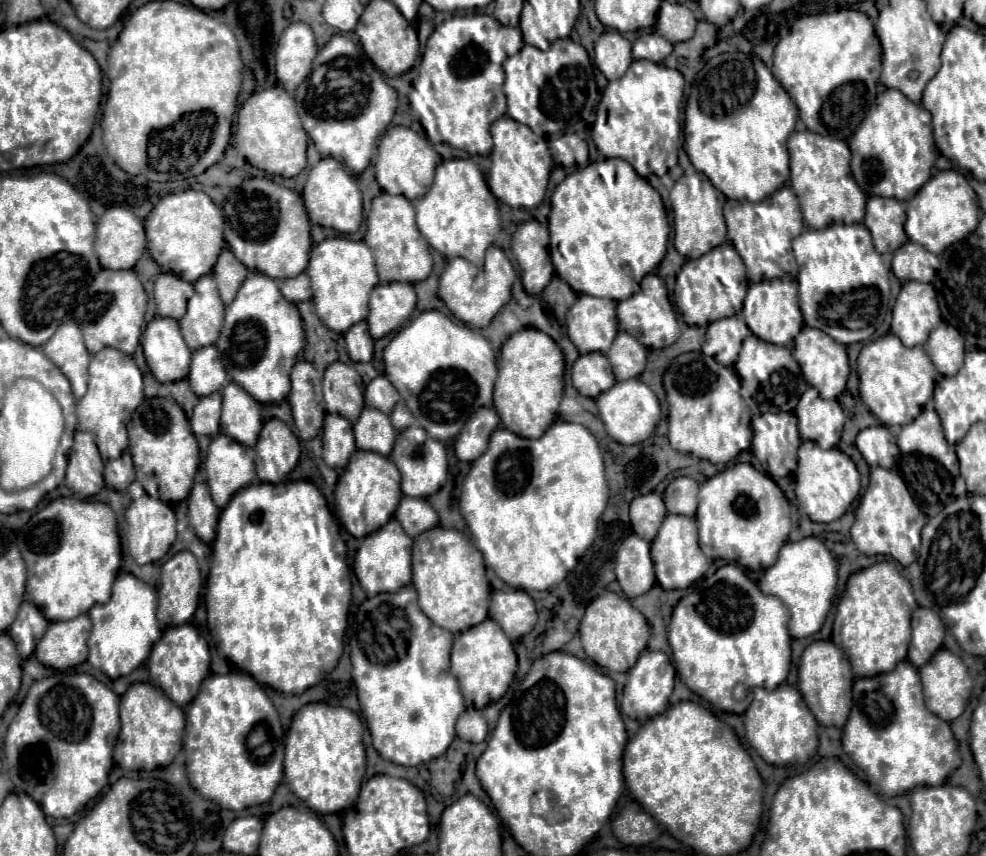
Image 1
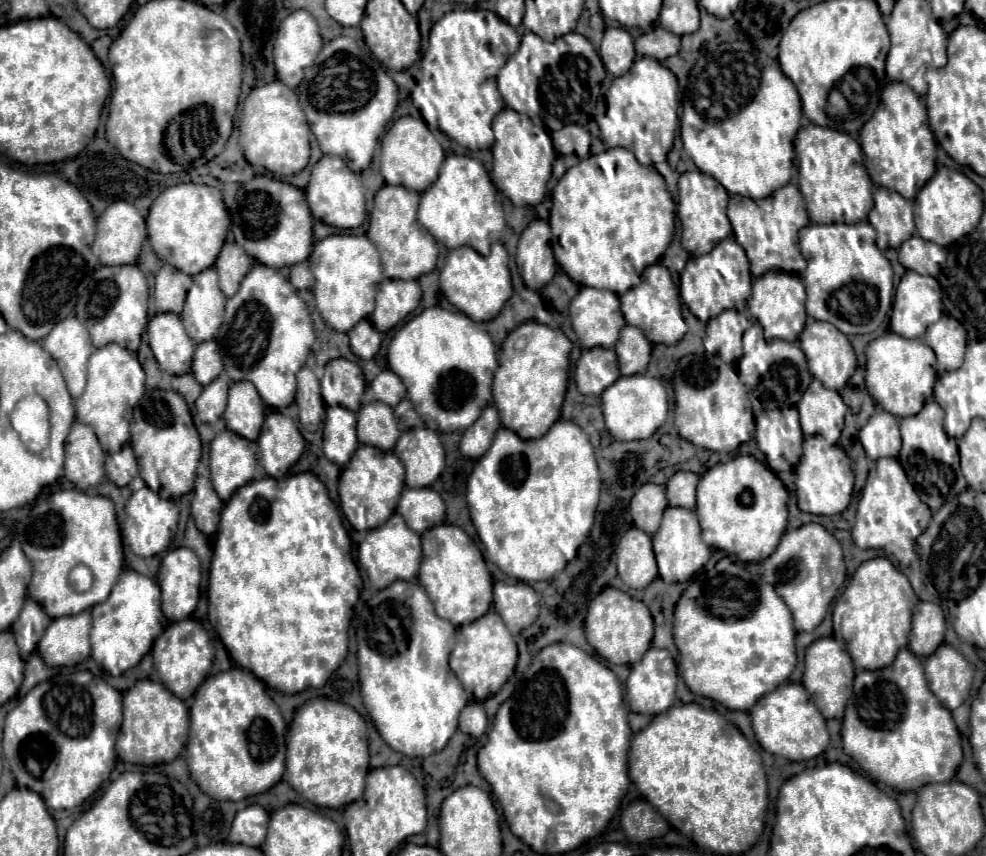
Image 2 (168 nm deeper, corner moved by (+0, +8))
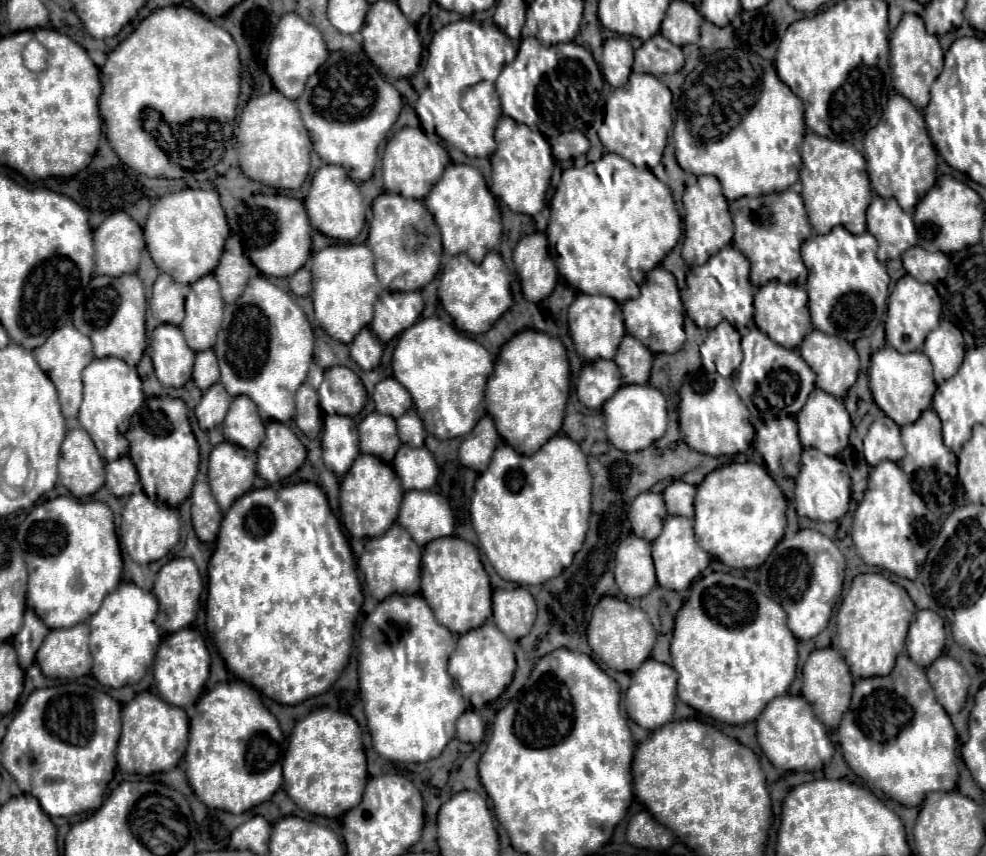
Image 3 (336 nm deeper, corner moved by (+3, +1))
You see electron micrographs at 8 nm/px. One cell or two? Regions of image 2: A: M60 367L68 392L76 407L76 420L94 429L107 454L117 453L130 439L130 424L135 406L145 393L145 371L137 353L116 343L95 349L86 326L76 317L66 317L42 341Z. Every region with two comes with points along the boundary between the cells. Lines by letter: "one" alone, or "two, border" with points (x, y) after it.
A: two, border (95, 349), (87, 360), (85, 387), (74, 401)

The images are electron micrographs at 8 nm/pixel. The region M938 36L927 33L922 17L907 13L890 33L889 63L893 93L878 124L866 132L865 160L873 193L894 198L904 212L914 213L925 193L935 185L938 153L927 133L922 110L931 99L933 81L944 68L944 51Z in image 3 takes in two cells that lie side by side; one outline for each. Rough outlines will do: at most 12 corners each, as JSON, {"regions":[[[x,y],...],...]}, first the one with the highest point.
{"regions":[[[902,15],[890,33],[893,92],[920,110],[944,68],[938,36]],[[893,92],[866,132],[873,193],[914,213],[935,185],[924,114]]]}

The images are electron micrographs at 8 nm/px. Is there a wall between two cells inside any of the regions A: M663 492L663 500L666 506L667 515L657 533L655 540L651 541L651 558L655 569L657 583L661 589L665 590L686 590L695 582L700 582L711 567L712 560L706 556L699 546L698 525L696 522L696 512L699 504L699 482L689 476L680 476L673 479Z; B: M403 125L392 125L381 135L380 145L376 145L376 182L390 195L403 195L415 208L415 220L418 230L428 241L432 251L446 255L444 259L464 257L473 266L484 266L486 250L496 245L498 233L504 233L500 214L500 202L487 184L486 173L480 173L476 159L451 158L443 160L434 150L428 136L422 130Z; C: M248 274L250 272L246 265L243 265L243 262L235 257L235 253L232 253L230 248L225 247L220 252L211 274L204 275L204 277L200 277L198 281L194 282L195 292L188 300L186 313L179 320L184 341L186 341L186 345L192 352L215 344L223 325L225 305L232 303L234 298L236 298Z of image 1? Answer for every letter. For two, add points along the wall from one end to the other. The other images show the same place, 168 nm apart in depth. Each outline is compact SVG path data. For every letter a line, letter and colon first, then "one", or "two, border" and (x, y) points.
A: two, border (667, 514), (678, 513), (694, 517)
B: two, border (442, 159), (434, 171), (431, 186), (413, 202)
C: two, border (211, 274), (216, 283), (219, 297), (225, 304)

